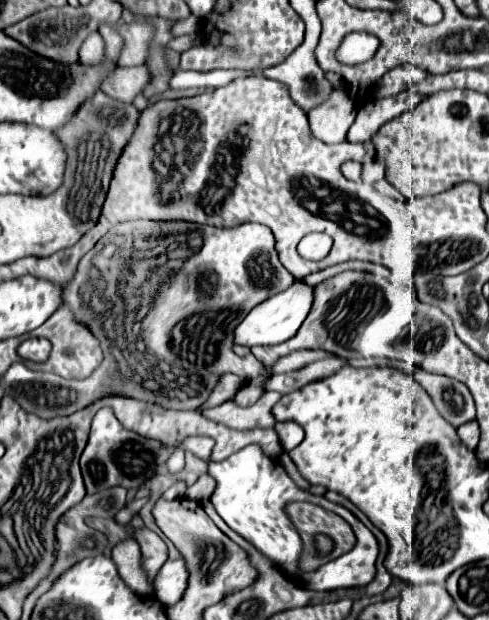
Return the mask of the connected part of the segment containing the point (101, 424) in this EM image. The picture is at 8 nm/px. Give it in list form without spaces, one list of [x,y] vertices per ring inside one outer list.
[[[103,408],[93,418],[89,442],[87,442],[87,446],[83,450],[83,456],[81,456],[81,472],[83,472],[83,480],[85,480],[85,486],[87,486],[89,494],[95,494],[95,492],[105,490],[105,488],[119,486],[123,476],[129,476],[129,488],[139,488],[143,482],[147,482],[155,474],[157,466],[163,466],[171,458],[171,454],[175,450],[193,452],[195,456],[199,456],[203,460],[209,460],[213,444],[215,442],[207,436],[189,436],[189,438],[181,440],[181,444],[165,446],[161,442],[155,442],[155,440],[143,438],[135,432],[129,432],[127,428],[123,428],[119,424],[119,420],[113,416],[111,408]]]

